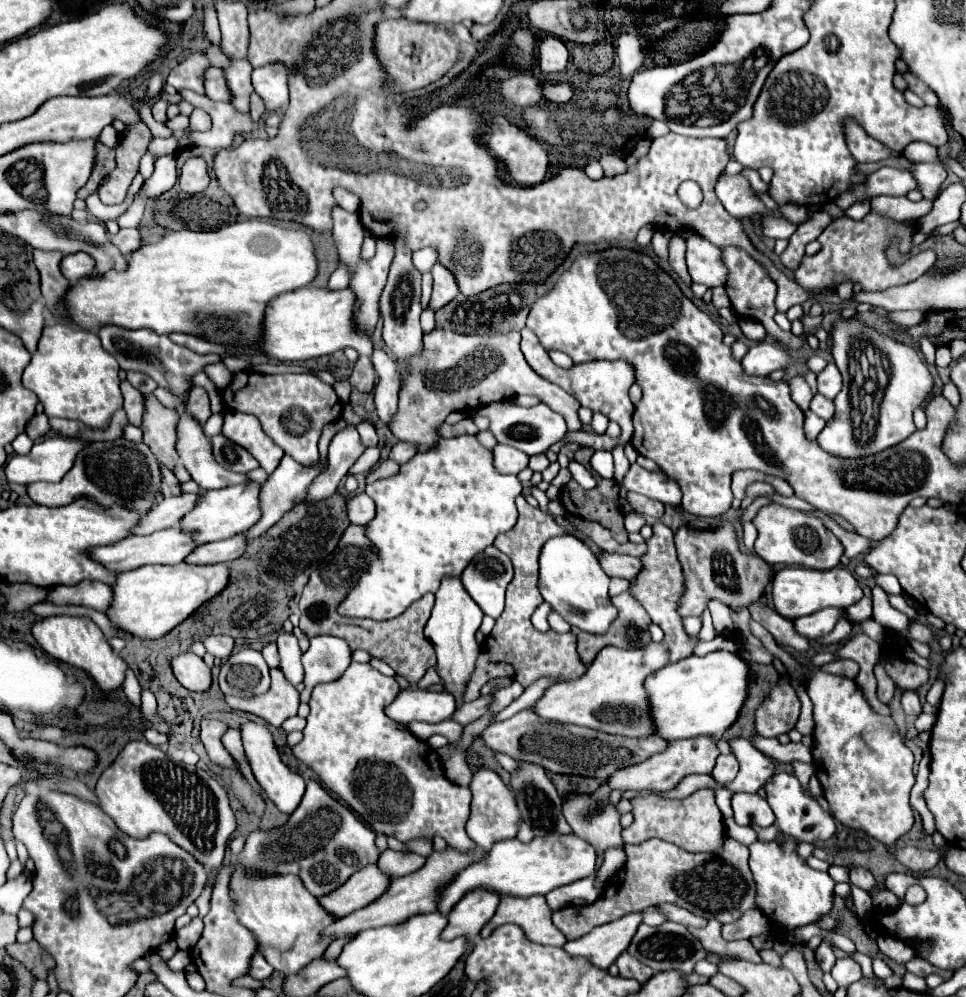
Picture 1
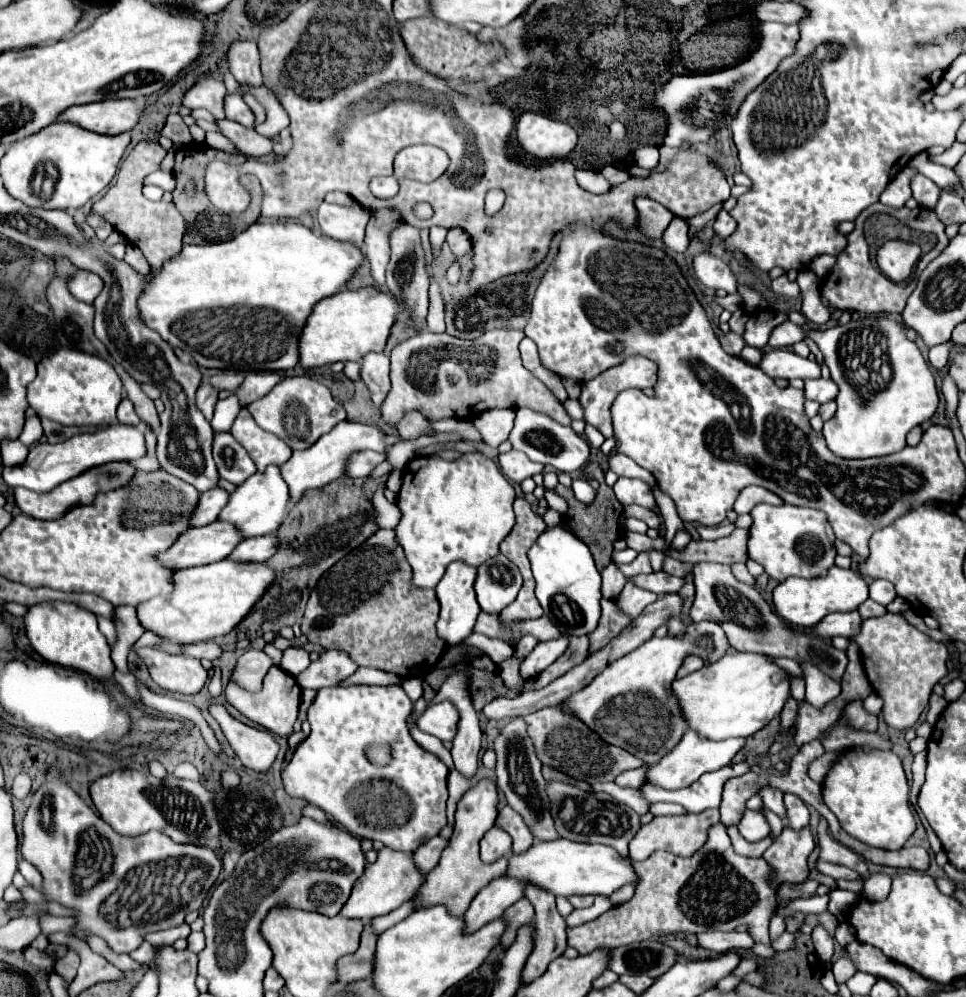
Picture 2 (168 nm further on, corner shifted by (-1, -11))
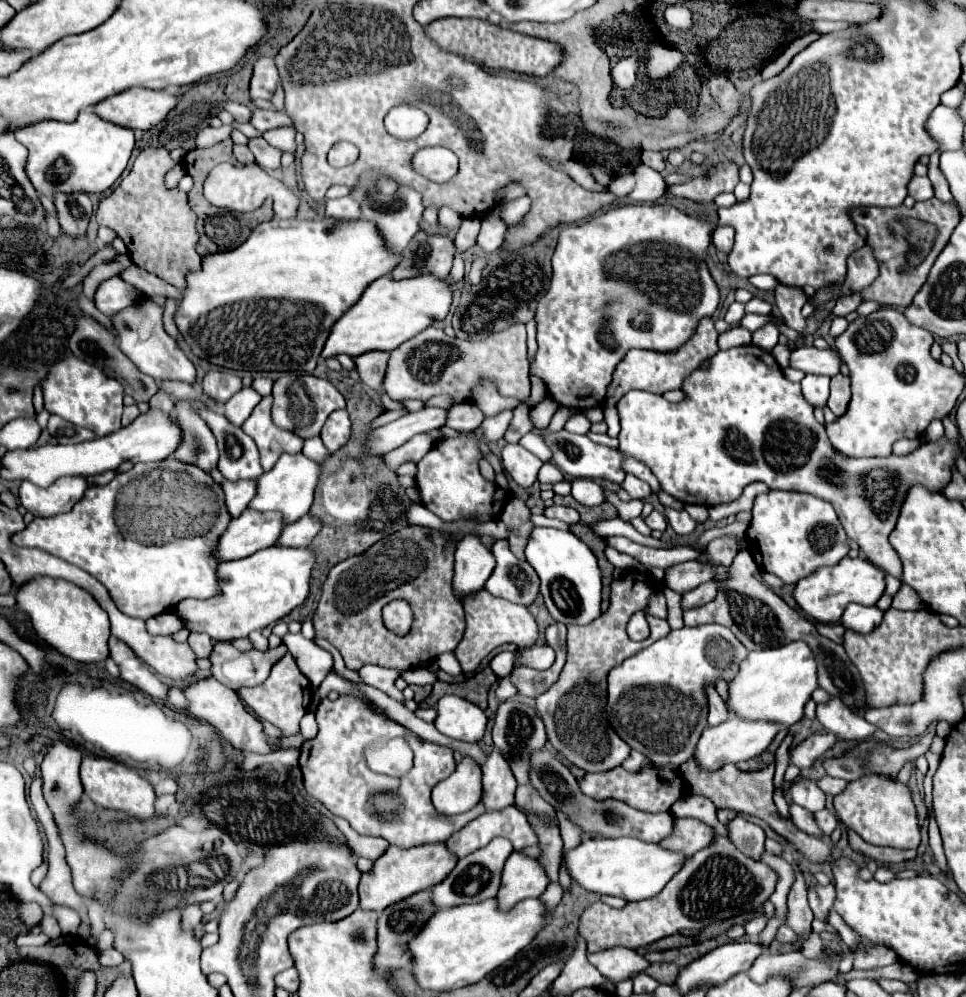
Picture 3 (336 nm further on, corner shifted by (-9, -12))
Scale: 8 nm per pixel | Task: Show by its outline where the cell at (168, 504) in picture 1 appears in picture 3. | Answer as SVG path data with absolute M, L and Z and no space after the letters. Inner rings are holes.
M225 480L221 484L225 492L225 506L231 518L237 518L249 504L249 500L255 496L255 482L253 480L241 480L241 482L229 482Z

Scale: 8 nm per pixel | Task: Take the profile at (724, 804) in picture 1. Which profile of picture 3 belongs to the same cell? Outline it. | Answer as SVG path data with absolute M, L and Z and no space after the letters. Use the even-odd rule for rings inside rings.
M823 776L823 778L819 778L819 780L817 780L817 786L819 786L819 788L821 788L825 794L831 794L831 796L835 796L835 794L843 792L843 788L847 786L847 782L845 782L845 780L839 780L839 778Z

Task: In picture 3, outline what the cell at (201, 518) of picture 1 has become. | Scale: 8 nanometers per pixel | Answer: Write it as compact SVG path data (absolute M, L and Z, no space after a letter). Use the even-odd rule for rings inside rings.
M283 454L277 464L257 480L257 494L249 502L249 510L257 512L281 512L283 524L293 524L305 516L313 502L313 490L319 480L321 466L305 458L303 454Z

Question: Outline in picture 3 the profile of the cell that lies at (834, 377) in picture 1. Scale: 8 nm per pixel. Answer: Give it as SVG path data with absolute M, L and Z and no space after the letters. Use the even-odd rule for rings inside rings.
M807 374L801 380L803 386L803 396L811 406L825 406L829 398L829 376L817 376L817 374Z

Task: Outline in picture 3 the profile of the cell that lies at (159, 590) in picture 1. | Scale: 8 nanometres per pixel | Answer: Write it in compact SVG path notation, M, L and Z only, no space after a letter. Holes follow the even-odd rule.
M265 548L247 558L219 562L217 582L219 594L207 600L187 598L173 606L173 612L185 620L189 632L205 632L213 640L237 640L253 630L275 624L297 608L309 592L309 574L315 558L307 548Z

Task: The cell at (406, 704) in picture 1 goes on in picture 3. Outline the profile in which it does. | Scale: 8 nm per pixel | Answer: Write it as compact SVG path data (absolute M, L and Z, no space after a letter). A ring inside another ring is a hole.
M443 696L437 706L435 728L455 740L479 742L485 732L485 712L459 696Z

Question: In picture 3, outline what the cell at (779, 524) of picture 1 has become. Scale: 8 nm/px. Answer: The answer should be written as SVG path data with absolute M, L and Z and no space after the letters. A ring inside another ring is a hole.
M777 490L757 496L753 520L747 530L747 546L757 566L773 572L785 584L797 584L821 566L835 566L849 552L845 530L829 502L809 494Z

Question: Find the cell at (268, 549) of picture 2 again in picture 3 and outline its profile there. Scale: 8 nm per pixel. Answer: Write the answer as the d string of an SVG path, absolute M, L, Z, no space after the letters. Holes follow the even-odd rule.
M303 516L301 520L289 524L283 528L279 540L275 546L291 546L291 548L305 548L311 544L313 536L321 530L319 520L313 520L309 516Z

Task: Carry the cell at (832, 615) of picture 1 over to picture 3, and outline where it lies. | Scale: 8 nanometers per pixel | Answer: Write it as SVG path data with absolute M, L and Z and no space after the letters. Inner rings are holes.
M849 604L841 616L841 624L847 630L869 634L873 628L881 624L883 612L875 606L861 606L861 604Z

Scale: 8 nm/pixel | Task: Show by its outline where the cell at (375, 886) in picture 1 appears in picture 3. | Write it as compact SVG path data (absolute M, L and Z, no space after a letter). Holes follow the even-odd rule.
M429 844L429 846L413 846L413 848L397 848L389 846L381 858L377 858L375 866L363 874L359 884L359 908L381 912L389 904L397 900L405 900L405 896L413 896L421 890L429 890L431 886L439 884L449 876L451 868L455 866L457 858L443 846L443 844Z

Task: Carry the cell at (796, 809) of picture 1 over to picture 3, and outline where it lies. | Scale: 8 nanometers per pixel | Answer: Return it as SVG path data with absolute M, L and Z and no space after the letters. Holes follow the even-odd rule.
M797 780L793 786L791 786L791 796L793 796L793 802L803 806L805 810L809 812L819 812L821 808L825 808L825 794L815 786L813 780Z

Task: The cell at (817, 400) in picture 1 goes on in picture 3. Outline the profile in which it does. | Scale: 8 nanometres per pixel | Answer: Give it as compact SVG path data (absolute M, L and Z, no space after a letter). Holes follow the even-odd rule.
M837 374L831 378L831 396L827 406L831 408L831 412L835 416L841 416L847 410L851 398L851 390L849 390L849 378L843 374Z

